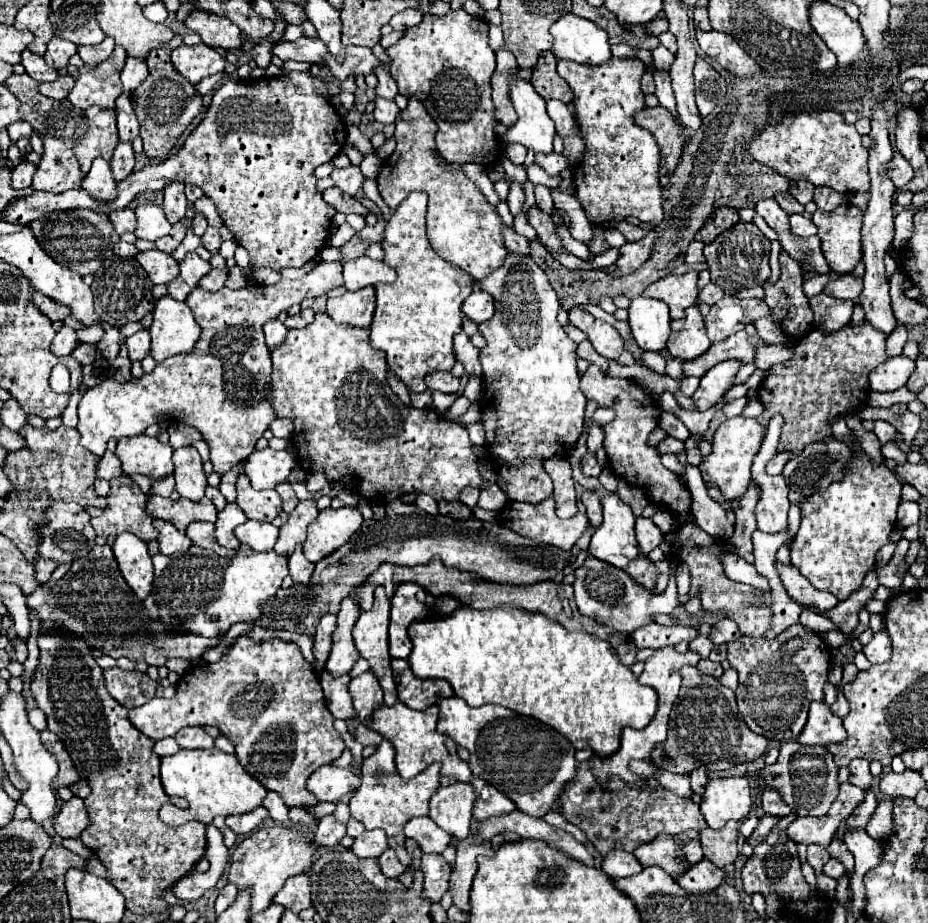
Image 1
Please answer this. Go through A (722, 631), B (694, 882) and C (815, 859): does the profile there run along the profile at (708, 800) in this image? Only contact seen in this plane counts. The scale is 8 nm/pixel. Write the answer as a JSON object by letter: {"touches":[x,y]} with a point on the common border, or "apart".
{"A":"apart","B":"apart","C":"apart"}

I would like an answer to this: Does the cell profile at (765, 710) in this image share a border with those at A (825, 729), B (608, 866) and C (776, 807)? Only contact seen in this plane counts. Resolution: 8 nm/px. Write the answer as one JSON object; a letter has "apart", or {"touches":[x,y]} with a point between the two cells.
{"A":{"touches":[807,716]},"B":"apart","C":"apart"}

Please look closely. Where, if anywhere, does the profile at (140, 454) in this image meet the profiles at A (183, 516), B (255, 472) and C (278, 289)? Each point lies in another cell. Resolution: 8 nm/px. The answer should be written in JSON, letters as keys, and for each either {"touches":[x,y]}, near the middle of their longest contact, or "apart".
{"A":"apart","B":"apart","C":{"touches":[130,435]}}

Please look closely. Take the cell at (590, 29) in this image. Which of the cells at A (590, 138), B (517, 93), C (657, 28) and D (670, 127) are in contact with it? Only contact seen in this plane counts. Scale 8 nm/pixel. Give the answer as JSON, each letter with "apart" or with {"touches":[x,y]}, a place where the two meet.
{"A":{"touches":[585,63]},"B":"apart","C":"apart","D":"apart"}

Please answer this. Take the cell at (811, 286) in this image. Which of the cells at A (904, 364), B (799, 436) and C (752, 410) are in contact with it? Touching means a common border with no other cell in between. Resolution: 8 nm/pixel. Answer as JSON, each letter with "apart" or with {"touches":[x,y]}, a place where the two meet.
{"A":"apart","B":{"touches":[801,338]},"C":"apart"}

